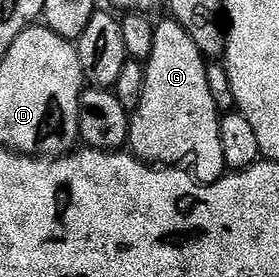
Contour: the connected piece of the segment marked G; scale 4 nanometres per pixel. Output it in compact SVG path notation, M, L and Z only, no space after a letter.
M160 21L155 28L153 52L145 63L145 92L141 96L141 104L137 104L137 108L131 114L129 150L145 163L162 164L167 168L179 168L187 164L183 162L192 162L195 165L195 181L210 184L222 178L225 173L219 131L221 111L217 104L213 104L213 92L209 92L208 63L202 52L197 48L197 44L193 44L189 32L185 32L185 28L181 28L179 22L166 21Z

